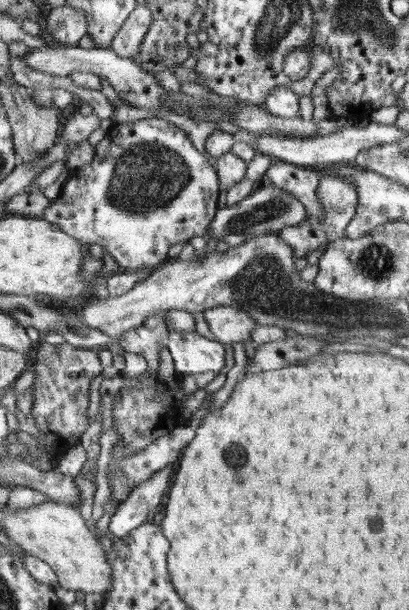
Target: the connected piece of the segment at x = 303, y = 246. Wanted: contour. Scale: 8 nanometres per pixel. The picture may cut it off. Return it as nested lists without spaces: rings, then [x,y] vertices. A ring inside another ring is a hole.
[[[340,175],[326,177],[322,179],[320,186],[317,188],[317,194],[322,201],[323,214],[307,214],[307,217],[296,226],[284,228],[281,231],[282,240],[288,243],[290,248],[294,249],[296,258],[307,258],[318,246],[330,246],[332,242],[346,237],[347,226],[353,221],[357,213],[359,203],[358,187],[354,183],[350,183],[348,179]]]

